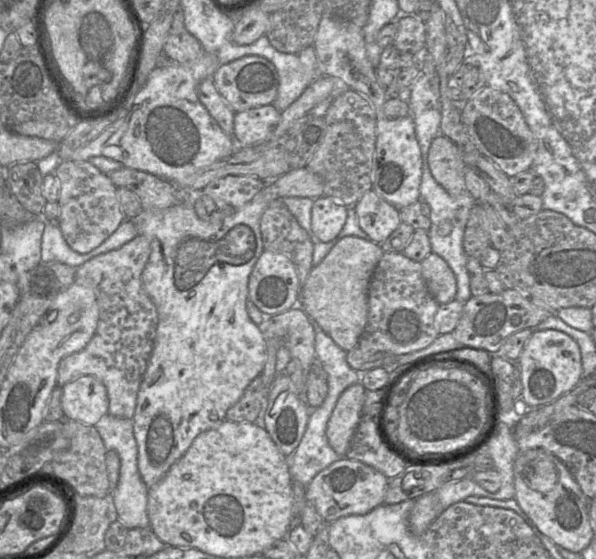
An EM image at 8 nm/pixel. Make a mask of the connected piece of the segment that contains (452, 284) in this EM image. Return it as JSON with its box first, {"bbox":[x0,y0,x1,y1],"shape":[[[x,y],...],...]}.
{"bbox":[421,252,457,305],"shape":[[[431,252],[421,261],[421,266],[423,278],[434,299],[440,305],[454,300],[457,280],[446,260]]]}

